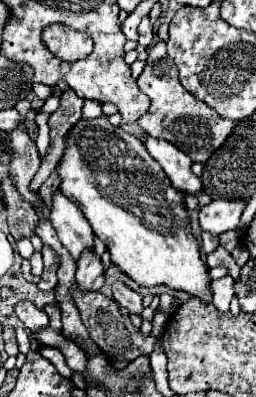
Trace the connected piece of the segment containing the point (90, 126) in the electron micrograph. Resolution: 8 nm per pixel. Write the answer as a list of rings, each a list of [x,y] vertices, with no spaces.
[[[106,115],[88,121],[80,119],[68,133],[68,143],[56,171],[62,177],[60,191],[74,203],[82,205],[82,213],[86,215],[94,235],[98,235],[106,243],[112,263],[120,271],[124,271],[132,281],[142,287],[166,285],[168,289],[184,291],[192,297],[198,297],[202,303],[212,301],[212,279],[204,261],[200,259],[198,241],[194,235],[190,235],[190,219],[184,207],[184,193],[172,189],[170,179],[150,157],[138,137],[110,125]]]

